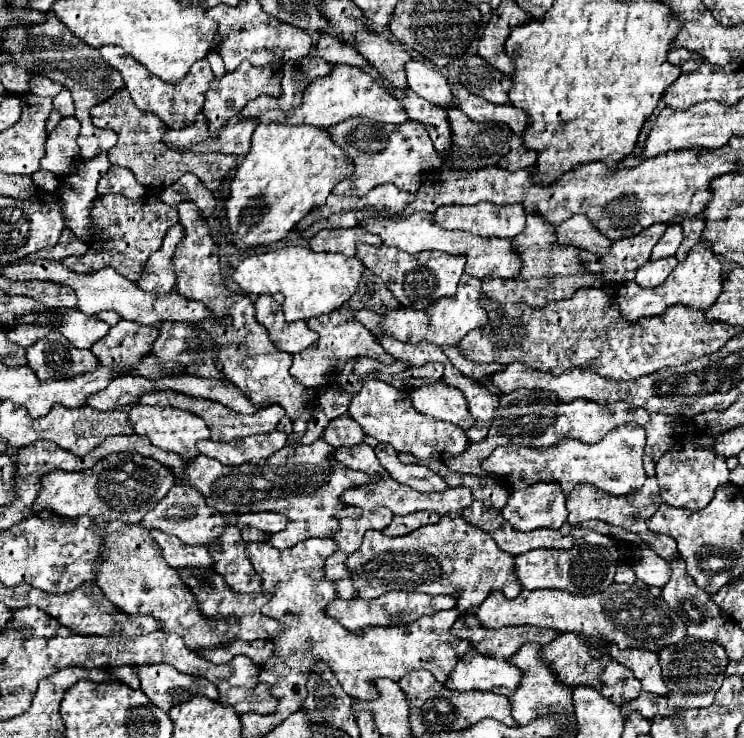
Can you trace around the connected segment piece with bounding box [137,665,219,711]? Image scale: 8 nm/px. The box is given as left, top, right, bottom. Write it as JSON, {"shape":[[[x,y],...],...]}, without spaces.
{"shape":[[[143,665],[137,667],[137,673],[143,681],[143,693],[153,705],[163,711],[169,711],[173,705],[177,705],[181,701],[183,691],[191,695],[199,693],[213,701],[219,701],[219,691],[211,681],[183,675],[171,665]]]}

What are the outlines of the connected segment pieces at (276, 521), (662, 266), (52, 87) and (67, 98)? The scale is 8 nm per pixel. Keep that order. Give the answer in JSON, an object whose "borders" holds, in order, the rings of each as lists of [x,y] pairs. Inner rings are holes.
{"borders":[[[[245,513],[239,515],[239,529],[255,527],[265,533],[277,533],[287,527],[287,519],[279,513]]],[[[667,257],[667,259],[659,259],[659,261],[649,261],[643,267],[639,267],[635,281],[641,287],[647,287],[647,289],[657,287],[657,285],[661,285],[667,279],[667,275],[675,269],[675,265],[677,265],[675,257]]],[[[33,75],[29,81],[29,87],[31,87],[31,93],[35,95],[57,95],[63,89],[61,83],[55,83],[45,75]]],[[[63,89],[55,99],[53,99],[53,105],[55,109],[63,115],[63,117],[69,117],[73,115],[73,99],[71,99],[71,91],[69,89]]]]}

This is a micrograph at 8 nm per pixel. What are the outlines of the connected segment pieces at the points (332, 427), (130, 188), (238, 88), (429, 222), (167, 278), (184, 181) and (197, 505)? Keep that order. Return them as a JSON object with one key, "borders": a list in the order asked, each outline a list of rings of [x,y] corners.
{"borders":[[[[347,413],[331,419],[329,425],[325,427],[325,441],[333,447],[343,447],[343,445],[351,447],[361,443],[363,437],[365,437],[363,429]]],[[[111,165],[109,171],[99,179],[99,185],[97,185],[99,195],[121,193],[129,199],[139,199],[145,195],[145,191],[147,189],[135,179],[133,173],[127,171],[125,167],[119,167],[119,165]]],[[[243,61],[239,65],[239,69],[235,69],[233,73],[227,73],[221,79],[213,79],[211,87],[205,95],[205,107],[203,107],[203,113],[209,119],[209,129],[211,131],[221,129],[227,123],[227,119],[231,119],[231,115],[237,115],[245,107],[245,103],[249,103],[251,99],[257,99],[259,95],[279,97],[281,95],[281,77],[283,77],[283,71],[279,65],[253,67],[251,63]]],[[[411,213],[407,217],[383,217],[383,219],[361,219],[357,223],[359,227],[379,235],[383,243],[389,247],[403,249],[407,253],[421,253],[421,251],[443,251],[449,255],[465,255],[469,257],[465,266],[465,273],[473,275],[477,279],[485,277],[501,277],[501,279],[513,279],[519,271],[519,255],[511,251],[511,241],[509,239],[483,239],[471,233],[463,231],[447,231],[439,227],[433,221],[433,213]]],[[[177,223],[173,225],[165,239],[163,239],[163,245],[159,251],[155,251],[147,263],[145,263],[145,273],[139,277],[137,285],[143,287],[143,291],[153,291],[153,293],[169,293],[175,285],[175,271],[173,271],[173,265],[171,265],[171,259],[173,259],[173,253],[175,253],[175,247],[177,243],[183,239],[185,231],[183,227]]],[[[183,175],[179,181],[175,181],[171,187],[167,187],[161,193],[163,203],[177,207],[181,201],[193,201],[201,213],[205,217],[211,217],[215,211],[215,195],[211,191],[207,191],[207,187],[203,183],[199,183],[197,175]]],[[[175,485],[171,487],[171,491],[143,517],[141,523],[145,529],[159,529],[163,533],[169,535],[177,535],[183,543],[189,545],[209,545],[215,543],[217,537],[225,531],[227,521],[225,517],[215,511],[215,507],[209,507],[203,499],[203,495],[199,495],[199,491],[195,491],[189,485]]]]}

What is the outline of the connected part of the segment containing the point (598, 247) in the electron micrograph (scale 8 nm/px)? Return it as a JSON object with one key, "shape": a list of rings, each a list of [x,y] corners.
{"shape":[[[573,215],[571,219],[563,221],[555,229],[555,235],[559,245],[573,245],[597,255],[607,255],[607,251],[611,249],[611,241],[591,227],[585,215]]]}

